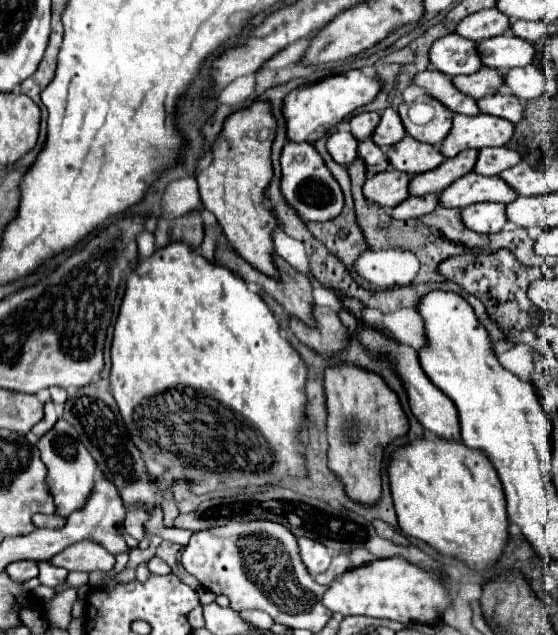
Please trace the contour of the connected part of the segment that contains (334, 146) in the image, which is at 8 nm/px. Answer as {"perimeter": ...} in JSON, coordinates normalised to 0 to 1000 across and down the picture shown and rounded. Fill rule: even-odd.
{"perimeter":[[[620,203],[595,209],[588,219],[588,238],[599,247],[599,254],[609,260],[627,260],[638,254],[638,231],[642,231],[642,222]]]}

